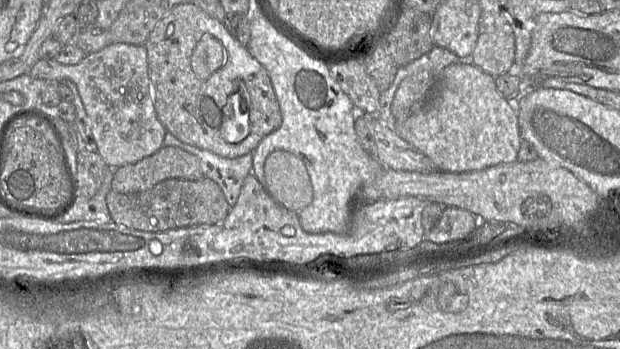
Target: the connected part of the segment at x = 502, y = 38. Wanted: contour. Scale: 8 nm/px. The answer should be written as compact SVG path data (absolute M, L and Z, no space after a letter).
M509 24L494 32L479 34L472 63L494 78L513 70L515 38Z

